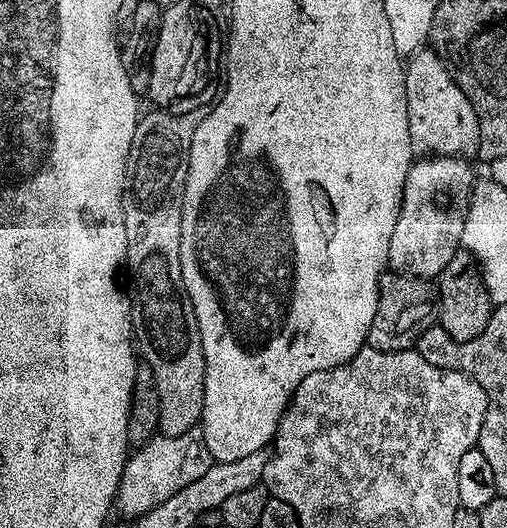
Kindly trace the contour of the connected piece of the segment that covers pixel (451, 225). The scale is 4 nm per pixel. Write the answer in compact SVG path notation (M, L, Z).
M425 156L414 161L407 172L407 180L401 197L399 220L395 232L391 232L388 265L398 274L409 274L413 278L436 279L447 268L447 260L458 253L463 236L463 224L469 211L469 197L473 195L475 177L473 170L461 156Z

